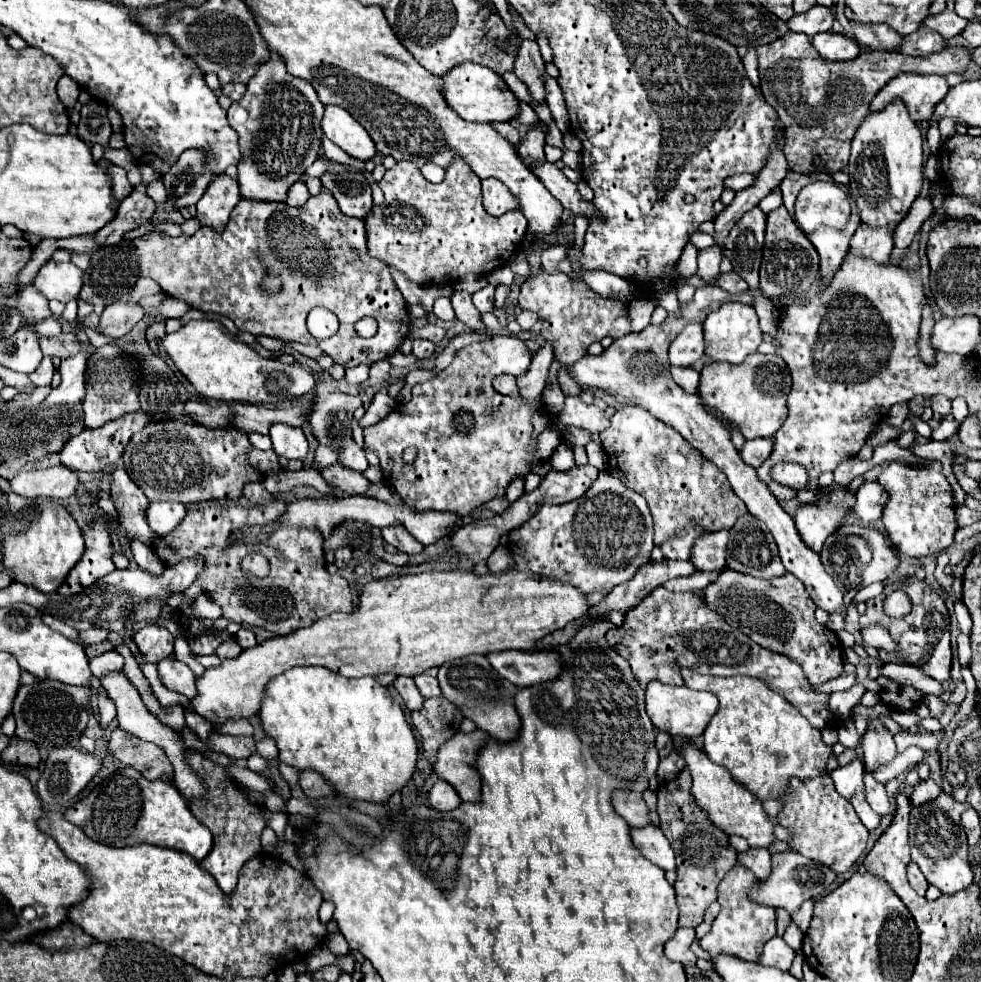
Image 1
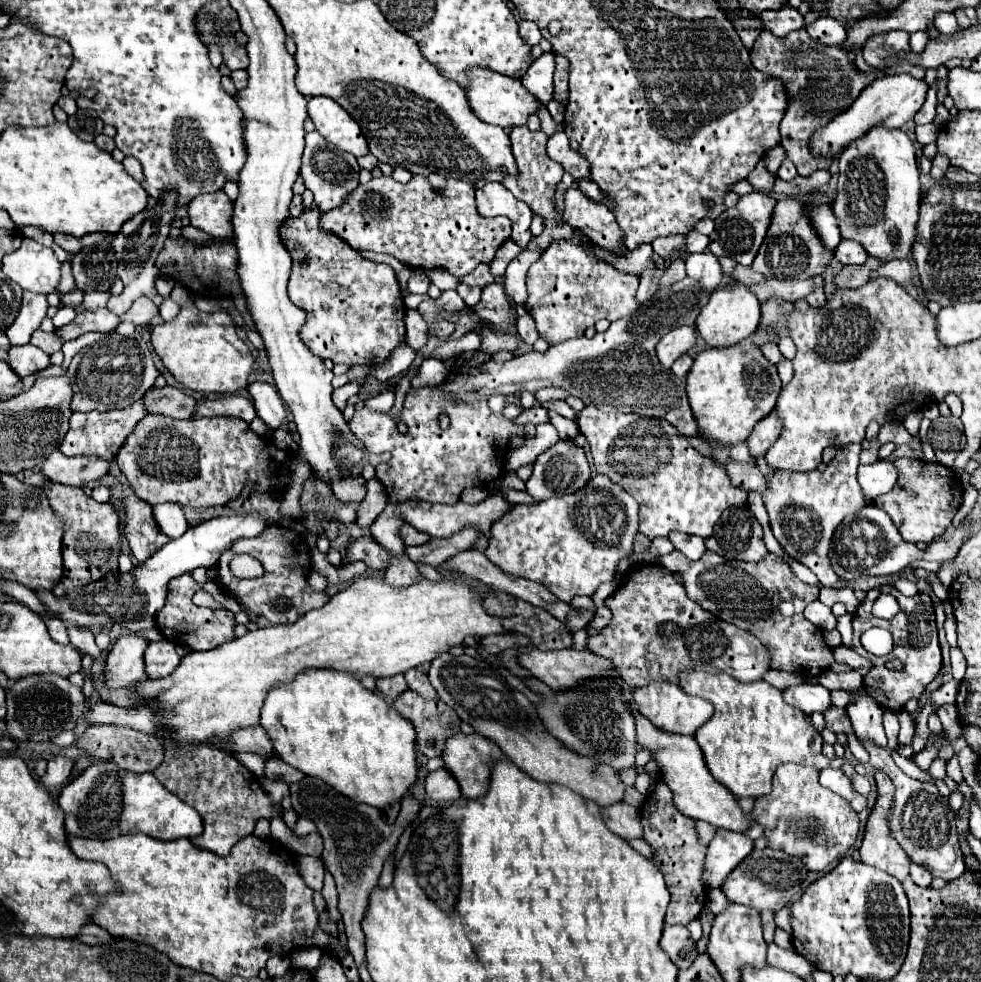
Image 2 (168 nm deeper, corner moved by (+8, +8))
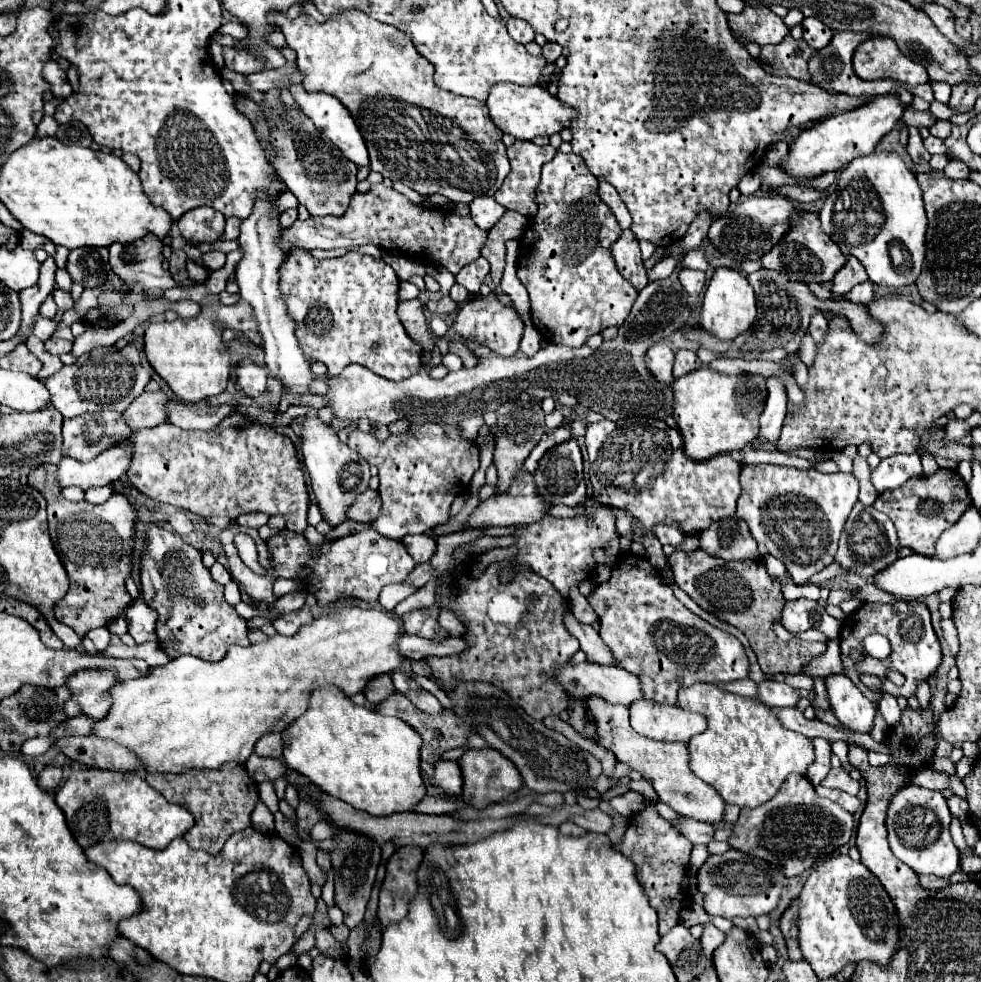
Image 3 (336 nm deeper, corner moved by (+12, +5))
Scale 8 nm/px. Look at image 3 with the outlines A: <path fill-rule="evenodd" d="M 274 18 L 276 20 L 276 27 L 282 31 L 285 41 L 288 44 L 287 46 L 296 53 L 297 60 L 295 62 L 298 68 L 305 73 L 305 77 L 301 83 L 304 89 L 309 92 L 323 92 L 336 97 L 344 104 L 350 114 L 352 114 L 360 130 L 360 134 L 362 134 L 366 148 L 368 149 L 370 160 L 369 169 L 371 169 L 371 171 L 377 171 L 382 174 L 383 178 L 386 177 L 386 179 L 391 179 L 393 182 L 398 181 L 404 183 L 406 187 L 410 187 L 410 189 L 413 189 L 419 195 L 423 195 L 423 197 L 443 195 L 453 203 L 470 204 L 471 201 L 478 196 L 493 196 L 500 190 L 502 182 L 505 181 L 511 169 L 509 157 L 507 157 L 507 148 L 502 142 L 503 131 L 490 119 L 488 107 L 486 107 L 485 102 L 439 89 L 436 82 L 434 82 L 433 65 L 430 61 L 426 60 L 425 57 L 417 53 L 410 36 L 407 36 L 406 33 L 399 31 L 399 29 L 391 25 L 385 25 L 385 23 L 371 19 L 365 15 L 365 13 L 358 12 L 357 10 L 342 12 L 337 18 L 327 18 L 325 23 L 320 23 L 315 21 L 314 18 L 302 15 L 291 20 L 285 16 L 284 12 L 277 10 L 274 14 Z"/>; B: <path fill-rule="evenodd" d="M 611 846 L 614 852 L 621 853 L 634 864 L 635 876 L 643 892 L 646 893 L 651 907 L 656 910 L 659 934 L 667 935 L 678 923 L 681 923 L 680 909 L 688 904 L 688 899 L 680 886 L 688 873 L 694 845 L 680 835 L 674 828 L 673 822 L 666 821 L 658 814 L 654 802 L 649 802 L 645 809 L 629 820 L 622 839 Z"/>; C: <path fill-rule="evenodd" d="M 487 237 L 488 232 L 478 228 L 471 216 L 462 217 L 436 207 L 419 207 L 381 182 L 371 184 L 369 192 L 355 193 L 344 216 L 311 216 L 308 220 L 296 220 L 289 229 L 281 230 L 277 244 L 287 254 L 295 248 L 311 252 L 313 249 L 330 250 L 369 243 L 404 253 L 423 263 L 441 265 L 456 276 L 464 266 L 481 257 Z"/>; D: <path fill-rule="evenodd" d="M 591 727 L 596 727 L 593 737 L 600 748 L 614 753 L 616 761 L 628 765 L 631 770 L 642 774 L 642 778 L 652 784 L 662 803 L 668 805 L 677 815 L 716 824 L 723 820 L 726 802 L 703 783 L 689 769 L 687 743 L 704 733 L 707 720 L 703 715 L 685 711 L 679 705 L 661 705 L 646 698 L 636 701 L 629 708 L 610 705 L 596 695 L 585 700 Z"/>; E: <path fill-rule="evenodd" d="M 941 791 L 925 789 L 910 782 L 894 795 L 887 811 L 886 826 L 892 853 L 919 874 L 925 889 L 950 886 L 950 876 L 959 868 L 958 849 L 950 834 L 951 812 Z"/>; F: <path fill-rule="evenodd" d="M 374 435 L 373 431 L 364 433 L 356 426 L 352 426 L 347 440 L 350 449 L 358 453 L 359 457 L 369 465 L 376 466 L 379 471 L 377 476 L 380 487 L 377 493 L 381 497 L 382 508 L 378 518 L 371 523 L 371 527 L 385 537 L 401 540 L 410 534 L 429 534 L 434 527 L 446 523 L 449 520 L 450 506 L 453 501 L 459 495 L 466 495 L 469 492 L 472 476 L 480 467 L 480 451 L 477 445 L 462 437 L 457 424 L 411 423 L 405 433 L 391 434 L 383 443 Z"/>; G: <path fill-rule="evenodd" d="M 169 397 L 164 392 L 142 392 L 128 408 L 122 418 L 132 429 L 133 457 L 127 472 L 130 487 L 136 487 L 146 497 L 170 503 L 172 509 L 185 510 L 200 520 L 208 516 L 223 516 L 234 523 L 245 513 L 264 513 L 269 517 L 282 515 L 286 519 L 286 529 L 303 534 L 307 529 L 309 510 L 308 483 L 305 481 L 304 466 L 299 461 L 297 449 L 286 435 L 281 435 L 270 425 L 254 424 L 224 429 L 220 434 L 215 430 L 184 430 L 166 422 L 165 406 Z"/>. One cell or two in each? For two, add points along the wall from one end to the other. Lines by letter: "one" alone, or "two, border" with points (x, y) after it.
A: one
B: one
C: one
D: two, border (629, 708), (629, 723), (640, 734), (654, 740), (677, 741), (686, 744)
E: two, border (919, 876), (930, 874), (949, 878)
F: one
G: two, border (165, 422), (138, 429), (132, 435)

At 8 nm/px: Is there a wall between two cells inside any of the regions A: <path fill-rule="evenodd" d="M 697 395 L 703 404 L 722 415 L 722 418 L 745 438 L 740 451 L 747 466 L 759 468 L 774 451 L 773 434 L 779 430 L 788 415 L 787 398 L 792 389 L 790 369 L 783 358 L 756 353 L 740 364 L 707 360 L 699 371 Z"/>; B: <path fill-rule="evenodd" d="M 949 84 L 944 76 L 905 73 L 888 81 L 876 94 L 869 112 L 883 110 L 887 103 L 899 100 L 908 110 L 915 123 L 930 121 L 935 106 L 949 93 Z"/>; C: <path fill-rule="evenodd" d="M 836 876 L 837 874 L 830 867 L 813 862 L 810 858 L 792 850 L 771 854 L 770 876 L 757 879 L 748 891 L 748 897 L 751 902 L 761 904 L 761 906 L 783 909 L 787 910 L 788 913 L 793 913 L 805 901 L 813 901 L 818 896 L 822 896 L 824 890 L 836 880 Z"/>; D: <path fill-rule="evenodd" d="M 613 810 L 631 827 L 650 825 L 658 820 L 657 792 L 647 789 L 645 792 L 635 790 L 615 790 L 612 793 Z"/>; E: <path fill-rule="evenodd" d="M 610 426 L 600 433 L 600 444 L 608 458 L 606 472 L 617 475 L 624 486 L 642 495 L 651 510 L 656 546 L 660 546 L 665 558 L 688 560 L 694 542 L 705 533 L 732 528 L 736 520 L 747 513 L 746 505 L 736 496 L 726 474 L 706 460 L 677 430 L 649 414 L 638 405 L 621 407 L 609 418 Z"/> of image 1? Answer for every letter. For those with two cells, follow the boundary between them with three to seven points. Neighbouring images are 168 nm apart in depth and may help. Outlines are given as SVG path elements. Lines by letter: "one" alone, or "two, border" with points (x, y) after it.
A: two, border (772, 437), (761, 436), (745, 440)
B: one
C: one
D: two, border (642, 793), (641, 795), (650, 821)
E: two, border (705, 532), (699, 526), (691, 523), (684, 529), (682, 534), (668, 538), (659, 545)

